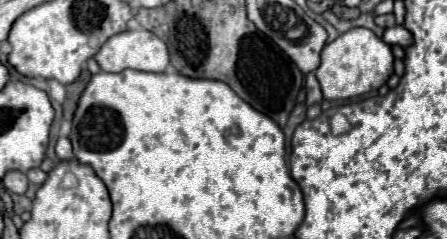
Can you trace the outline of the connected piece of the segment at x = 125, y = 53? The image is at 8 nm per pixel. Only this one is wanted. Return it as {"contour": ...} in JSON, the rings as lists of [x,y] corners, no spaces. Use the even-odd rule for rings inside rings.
{"contour":[[[126,29],[112,35],[94,59],[108,73],[120,73],[124,69],[162,73],[168,69],[168,47],[146,29]]]}

